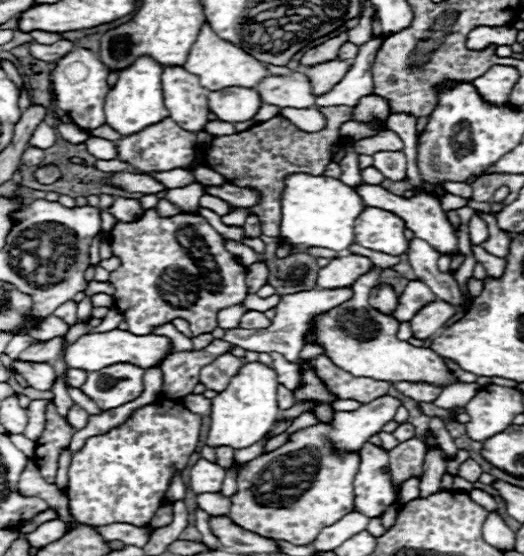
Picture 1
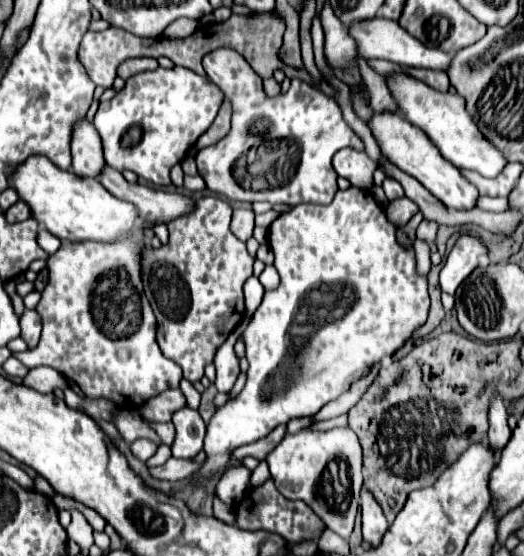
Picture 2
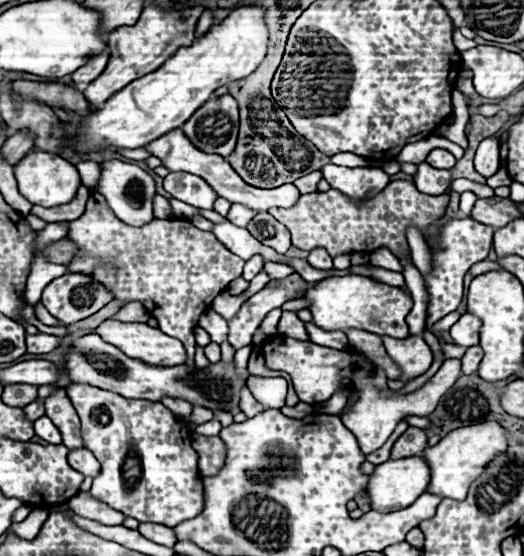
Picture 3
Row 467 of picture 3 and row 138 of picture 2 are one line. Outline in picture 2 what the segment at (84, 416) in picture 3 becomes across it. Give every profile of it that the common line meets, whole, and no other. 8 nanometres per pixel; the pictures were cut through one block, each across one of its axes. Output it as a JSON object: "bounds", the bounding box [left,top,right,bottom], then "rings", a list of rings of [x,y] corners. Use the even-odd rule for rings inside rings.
{"bounds":[94,66,224,186],"rings":[[[174,66],[172,70],[152,70],[142,72],[126,80],[126,86],[108,102],[100,102],[94,116],[94,126],[102,138],[104,160],[116,170],[132,170],[136,176],[152,182],[154,186],[170,186],[170,168],[187,155],[192,144],[210,128],[216,112],[222,104],[224,94],[212,82],[194,74],[188,68]]]}

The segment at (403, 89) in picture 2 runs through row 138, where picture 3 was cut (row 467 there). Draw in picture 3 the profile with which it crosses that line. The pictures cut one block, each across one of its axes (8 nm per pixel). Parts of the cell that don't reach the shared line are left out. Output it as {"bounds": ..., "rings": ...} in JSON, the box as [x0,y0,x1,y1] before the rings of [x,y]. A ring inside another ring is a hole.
{"bounds":[424,422,508,500],"rings":[[[482,422],[480,426],[466,426],[464,430],[452,430],[452,434],[444,436],[436,446],[424,450],[424,458],[430,466],[430,486],[428,492],[440,494],[442,498],[464,500],[470,484],[484,472],[484,466],[492,462],[492,458],[508,448],[508,432],[502,430],[498,422]]]}

